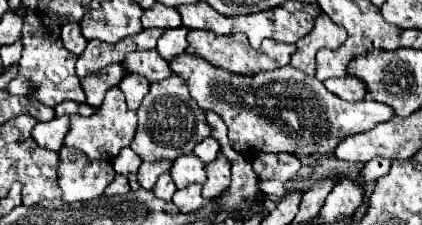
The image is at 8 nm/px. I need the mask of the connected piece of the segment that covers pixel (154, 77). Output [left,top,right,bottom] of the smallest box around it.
[124,50,172,82]

